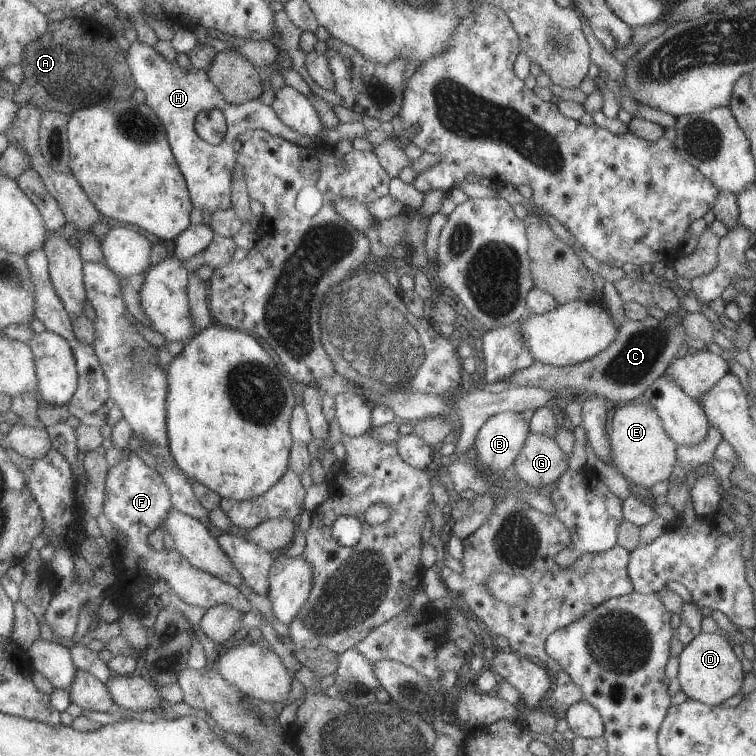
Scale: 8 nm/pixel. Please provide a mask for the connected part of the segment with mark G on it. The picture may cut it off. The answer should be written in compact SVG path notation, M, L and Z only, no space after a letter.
M531 433L514 467L517 477L544 491L568 470L568 460L553 438Z

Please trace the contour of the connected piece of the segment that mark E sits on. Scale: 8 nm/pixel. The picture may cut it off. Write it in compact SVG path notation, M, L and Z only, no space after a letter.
M644 401L641 404L626 403L625 406L617 408L615 414L611 416L611 431L608 432L607 442L609 442L609 465L613 466L617 473L630 484L637 484L649 489L658 482L668 480L673 473L673 466L676 464L676 445L659 421L657 412Z

